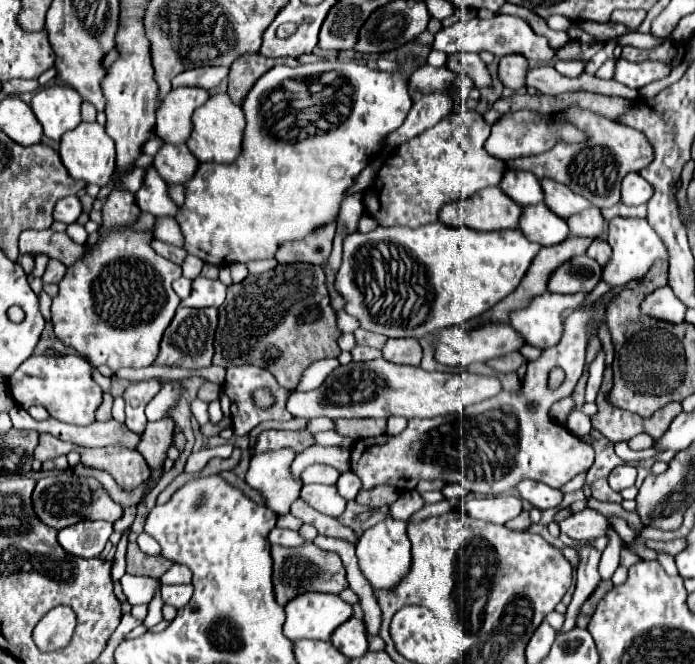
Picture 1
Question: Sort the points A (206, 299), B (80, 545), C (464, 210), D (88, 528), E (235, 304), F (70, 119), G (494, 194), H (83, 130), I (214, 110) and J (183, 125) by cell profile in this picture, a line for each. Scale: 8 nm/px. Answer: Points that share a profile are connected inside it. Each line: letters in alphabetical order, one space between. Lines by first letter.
A
B D
C G
E
F
H
I
J

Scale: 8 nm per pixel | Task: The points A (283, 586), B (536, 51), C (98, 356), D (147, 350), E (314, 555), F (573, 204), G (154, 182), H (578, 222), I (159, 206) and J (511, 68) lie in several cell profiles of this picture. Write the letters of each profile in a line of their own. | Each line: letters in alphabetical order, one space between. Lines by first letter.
A E
B
C D
F
G I
H
J

